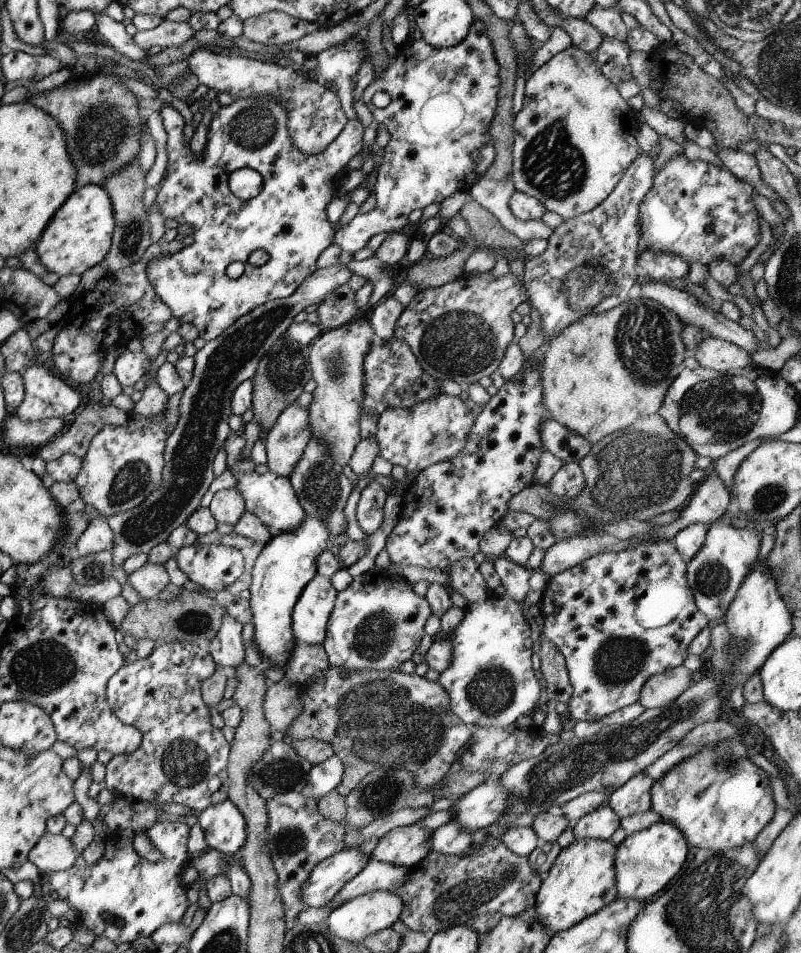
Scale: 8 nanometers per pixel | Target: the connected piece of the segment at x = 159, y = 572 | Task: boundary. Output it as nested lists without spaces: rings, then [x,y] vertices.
[[[146,563],[132,572],[127,576],[127,580],[143,601],[157,597],[158,592],[161,592],[169,583],[169,577],[163,565],[151,563]]]

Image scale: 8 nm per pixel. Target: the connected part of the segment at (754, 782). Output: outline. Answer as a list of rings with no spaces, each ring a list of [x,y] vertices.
[[[733,736],[727,739],[717,740],[713,743],[705,743],[701,748],[691,756],[685,757],[681,762],[674,764],[663,776],[652,782],[650,788],[650,809],[658,814],[663,821],[667,821],[675,825],[679,832],[685,837],[685,840],[695,846],[695,848],[713,849],[715,851],[724,851],[725,849],[738,847],[745,841],[753,842],[759,831],[768,823],[768,820],[773,816],[775,803],[769,785],[769,777],[766,772],[759,769],[754,763],[749,761],[748,751],[750,749],[741,743],[740,736]]]

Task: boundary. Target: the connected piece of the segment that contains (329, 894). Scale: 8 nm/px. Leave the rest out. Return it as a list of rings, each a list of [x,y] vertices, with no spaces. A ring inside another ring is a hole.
[[[343,847],[339,852],[324,858],[309,873],[299,899],[305,906],[327,905],[337,891],[349,882],[370,860],[357,848]]]

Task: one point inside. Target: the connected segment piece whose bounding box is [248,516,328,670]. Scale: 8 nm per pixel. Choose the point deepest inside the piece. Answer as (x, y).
(286, 562)

